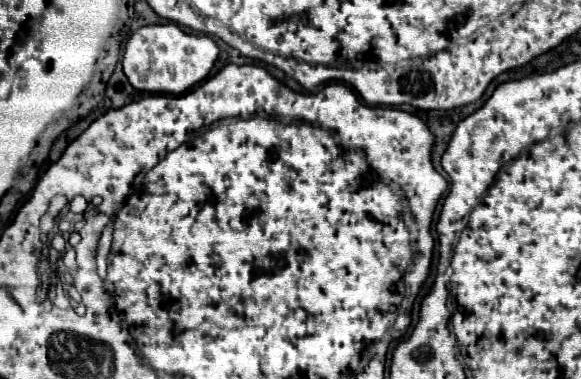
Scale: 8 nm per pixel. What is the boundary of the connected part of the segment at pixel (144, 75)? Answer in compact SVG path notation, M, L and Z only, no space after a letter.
M170 22L138 28L126 42L122 70L136 90L182 94L208 76L216 58L218 46L210 36L186 34L180 26Z

